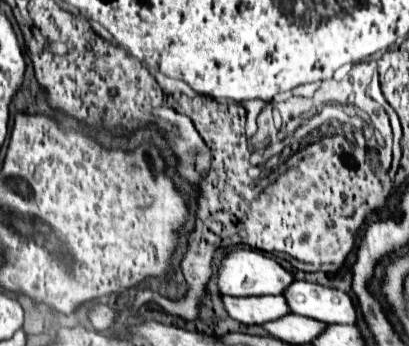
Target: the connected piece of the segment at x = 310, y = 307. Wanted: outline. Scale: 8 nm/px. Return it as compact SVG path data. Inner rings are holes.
M294 281L282 291L288 307L296 315L318 319L322 323L352 323L356 321L356 307L352 299L338 289L322 287L318 283Z

